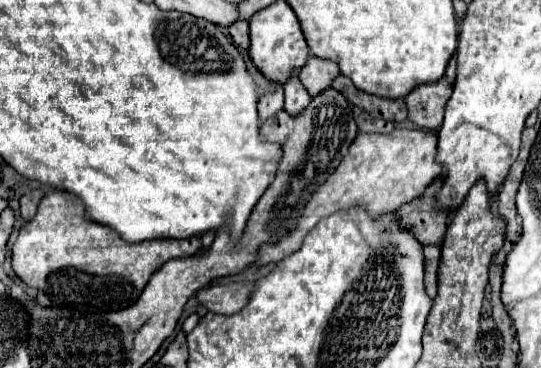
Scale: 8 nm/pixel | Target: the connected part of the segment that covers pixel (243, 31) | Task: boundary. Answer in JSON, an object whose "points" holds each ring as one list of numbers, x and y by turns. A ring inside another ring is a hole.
{"points":[[239,20,233,26,229,26,229,36,231,36,235,46,245,48,245,50,249,48,249,24,247,22]]}

